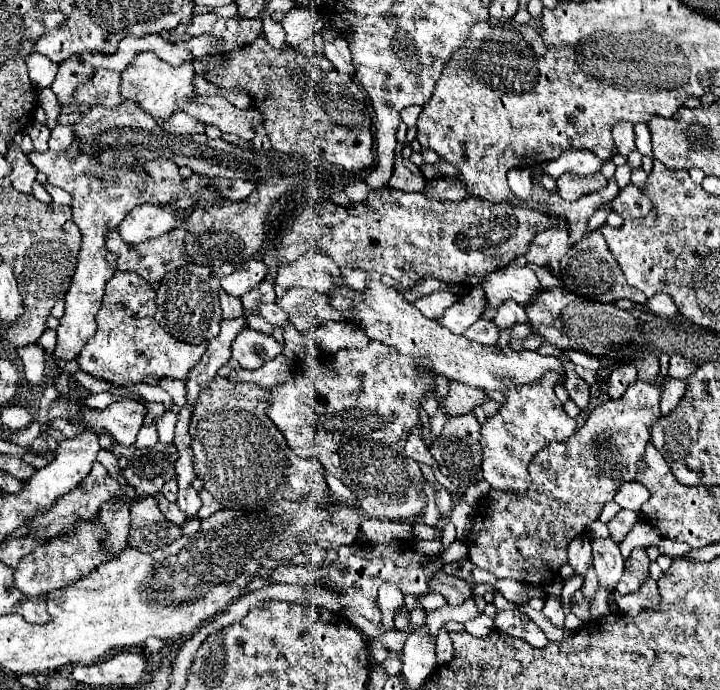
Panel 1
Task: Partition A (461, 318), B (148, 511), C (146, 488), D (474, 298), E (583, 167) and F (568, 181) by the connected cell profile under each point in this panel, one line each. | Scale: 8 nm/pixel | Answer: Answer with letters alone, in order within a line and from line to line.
A D
B
C
E
F

